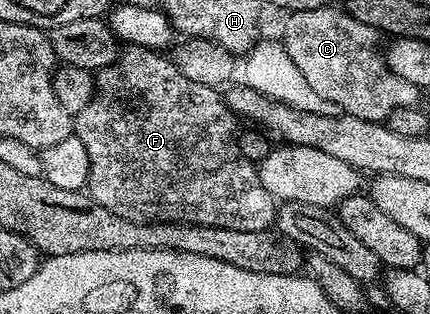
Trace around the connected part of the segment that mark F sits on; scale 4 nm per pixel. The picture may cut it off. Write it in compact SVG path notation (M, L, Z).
M127 45L115 58L115 62L98 70L95 77L95 97L86 105L80 113L73 117L73 135L85 143L85 151L89 154L89 179L85 190L88 197L92 197L105 211L113 211L113 215L121 215L121 219L136 221L142 225L153 225L156 221L178 223L180 225L200 225L201 227L225 227L229 231L261 231L270 229L275 224L275 210L277 202L259 178L256 162L245 159L241 155L239 135L240 122L235 112L227 106L224 94L213 87L205 87L201 83L193 83L186 75L175 66L174 60L163 58L162 52Z

